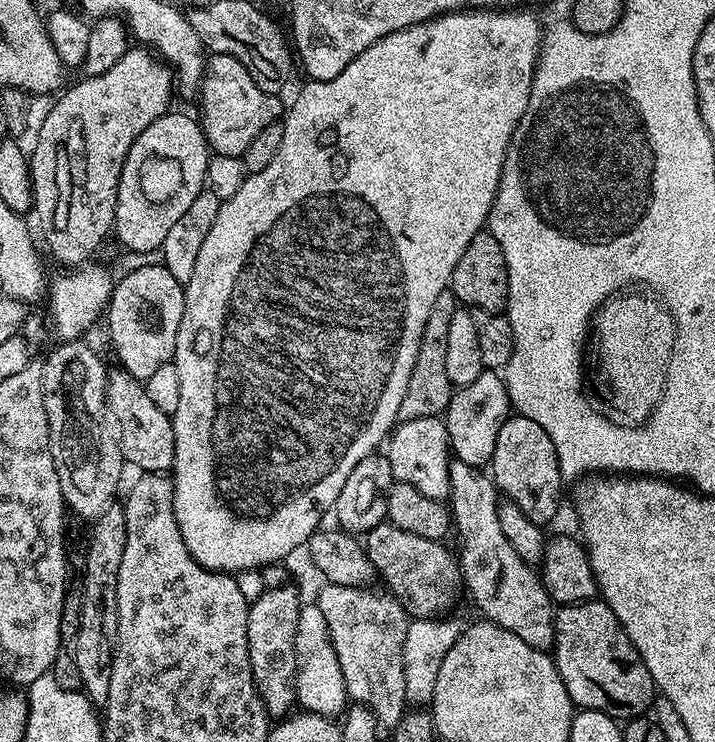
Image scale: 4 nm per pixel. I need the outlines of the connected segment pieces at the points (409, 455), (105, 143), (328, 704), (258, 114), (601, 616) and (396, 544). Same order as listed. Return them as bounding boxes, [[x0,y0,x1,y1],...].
[[386,416,454,500],[30,46,174,266],[295,603,348,718],[200,54,282,157],[554,599,656,722],[362,522,462,618]]

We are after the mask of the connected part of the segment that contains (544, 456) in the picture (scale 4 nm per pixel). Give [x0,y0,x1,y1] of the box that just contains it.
[490,414,560,526]

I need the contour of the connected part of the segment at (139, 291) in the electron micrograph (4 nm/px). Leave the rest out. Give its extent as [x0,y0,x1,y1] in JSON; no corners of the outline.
[106,264,184,382]

